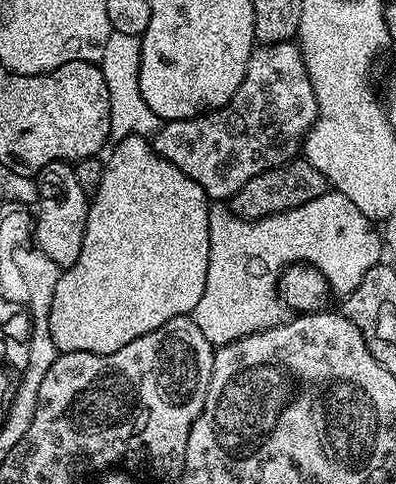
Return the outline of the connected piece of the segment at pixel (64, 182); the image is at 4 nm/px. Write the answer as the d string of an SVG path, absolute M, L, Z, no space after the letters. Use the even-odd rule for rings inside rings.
M67 161L45 165L45 169L40 171L37 176L37 186L39 188L37 218L33 223L35 242L45 253L45 257L49 257L49 261L56 263L60 269L72 267L77 261L77 257L81 257L81 245L83 244L85 229L87 228L89 196L81 190L81 185L77 185L77 173L74 166Z

